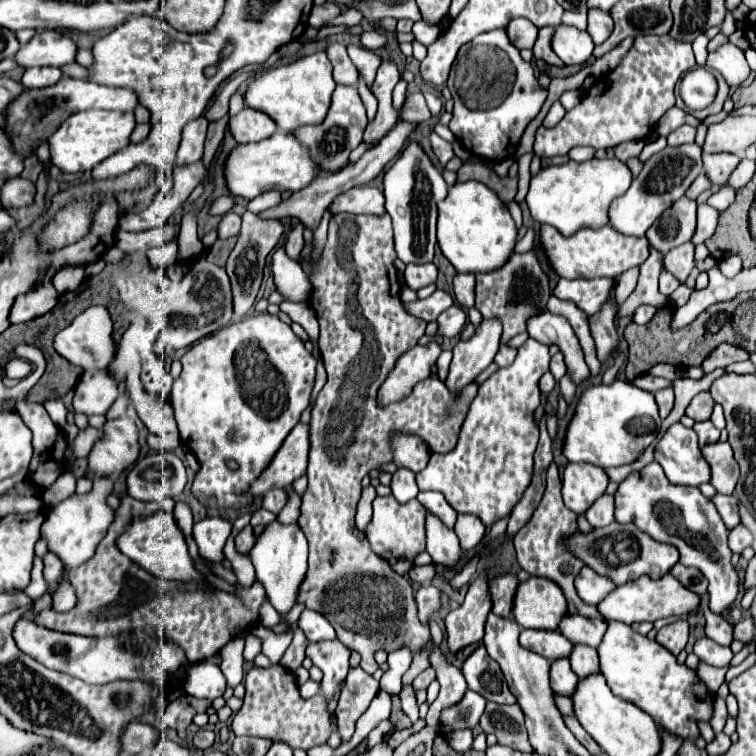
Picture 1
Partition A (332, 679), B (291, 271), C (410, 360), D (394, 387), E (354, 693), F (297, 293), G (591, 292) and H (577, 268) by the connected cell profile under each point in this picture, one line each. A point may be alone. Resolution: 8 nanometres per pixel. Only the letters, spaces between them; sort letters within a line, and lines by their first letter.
A
B F
C D
E
G
H

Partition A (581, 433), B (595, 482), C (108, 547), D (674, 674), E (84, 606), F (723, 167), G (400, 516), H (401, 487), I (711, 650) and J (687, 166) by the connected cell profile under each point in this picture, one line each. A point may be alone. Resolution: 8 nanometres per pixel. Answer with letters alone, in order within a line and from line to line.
A
B
C E
D
F
G
H
I
J

